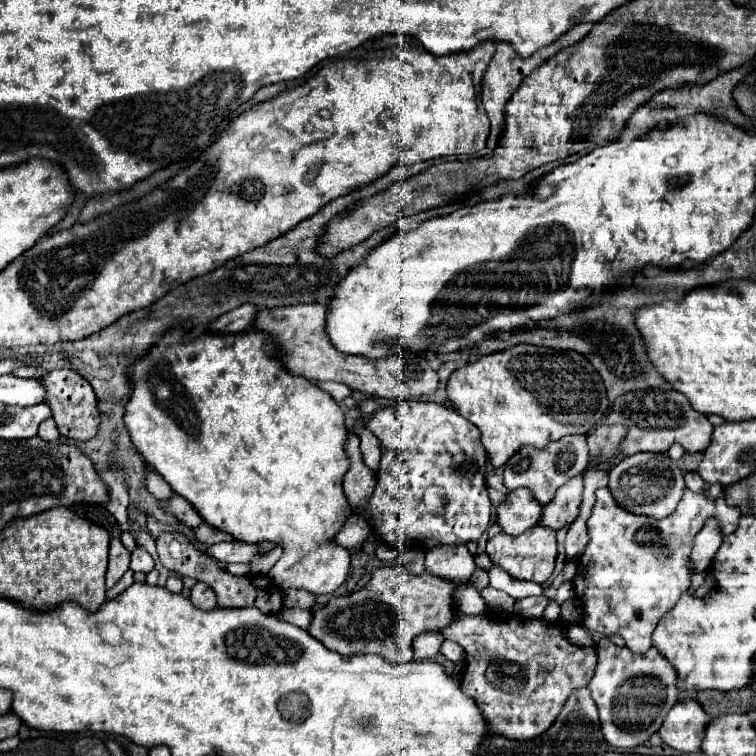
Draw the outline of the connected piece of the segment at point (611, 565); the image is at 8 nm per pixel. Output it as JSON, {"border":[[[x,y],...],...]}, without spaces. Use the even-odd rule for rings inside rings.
{"border":[[[599,488],[595,496],[597,502],[593,506],[593,514],[587,520],[589,544],[579,558],[577,578],[573,580],[575,596],[583,604],[581,626],[591,634],[621,636],[629,650],[647,652],[653,646],[651,634],[657,622],[677,604],[681,594],[691,588],[691,550],[695,536],[709,518],[719,522],[723,536],[733,534],[737,530],[741,510],[727,504],[725,492],[713,500],[707,492],[693,492],[685,488],[685,496],[677,510],[665,520],[653,520],[621,510],[613,496],[609,496],[607,488]],[[631,526],[637,532],[631,534]],[[645,528],[653,528],[661,534],[661,550],[655,548],[651,540],[643,538],[641,532]],[[613,530],[623,530],[625,536],[615,536]]]}

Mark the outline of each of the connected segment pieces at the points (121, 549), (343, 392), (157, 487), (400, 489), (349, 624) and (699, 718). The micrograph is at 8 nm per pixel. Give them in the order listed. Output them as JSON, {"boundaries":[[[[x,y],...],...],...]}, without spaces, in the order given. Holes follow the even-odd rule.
{"boundaries":[[[[119,538],[111,540],[109,550],[109,570],[107,570],[107,588],[113,588],[113,584],[129,570],[131,552],[121,544]]],[[[315,382],[321,390],[325,390],[325,392],[329,392],[337,402],[343,402],[349,394],[351,394],[351,390],[345,386],[345,384],[341,384],[341,382]]],[[[147,474],[147,488],[149,488],[149,492],[157,498],[157,500],[171,500],[171,496],[175,494],[171,488],[169,488],[169,484],[159,476],[159,474]]],[[[403,400],[399,404],[377,410],[367,428],[381,442],[381,466],[377,470],[375,490],[365,506],[369,512],[369,524],[377,538],[397,550],[429,550],[441,544],[469,544],[477,542],[487,530],[491,520],[491,500],[485,486],[487,454],[479,440],[479,430],[455,408],[437,402]],[[435,488],[435,504],[427,502],[427,492]]],[[[399,566],[377,568],[359,592],[333,596],[325,608],[317,610],[309,634],[343,656],[377,654],[391,664],[409,662],[411,642],[421,632],[439,632],[453,622],[457,612],[453,594],[457,588],[457,582],[431,576],[429,572],[413,576]]],[[[685,698],[669,710],[665,722],[659,728],[659,736],[663,744],[675,750],[699,752],[705,722],[709,722],[709,716],[703,712],[699,702]]]]}

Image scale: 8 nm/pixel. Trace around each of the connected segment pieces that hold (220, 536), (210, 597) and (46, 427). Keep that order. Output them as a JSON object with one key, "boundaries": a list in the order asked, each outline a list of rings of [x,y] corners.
{"boundaries":[[[[207,524],[199,526],[199,528],[195,530],[195,536],[197,536],[197,540],[199,540],[199,542],[205,542],[205,544],[217,544],[217,542],[233,542],[231,534],[227,534],[227,532],[221,532],[219,528],[213,528],[213,526],[207,526]]],[[[197,582],[193,588],[191,588],[191,598],[193,606],[197,606],[199,610],[213,610],[217,608],[217,598],[215,598],[215,592],[207,586],[207,584],[201,584]]],[[[51,418],[43,422],[43,426],[39,428],[39,436],[49,440],[49,442],[57,442],[61,438],[61,434],[59,434],[59,430],[57,430],[57,426],[55,426],[55,422]]]]}

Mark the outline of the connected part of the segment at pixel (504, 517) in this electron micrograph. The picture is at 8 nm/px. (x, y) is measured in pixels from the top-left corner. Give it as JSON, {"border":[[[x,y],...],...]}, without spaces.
{"border":[[[517,488],[507,494],[503,504],[497,508],[497,522],[507,534],[519,536],[533,528],[543,514],[543,504],[527,488]]]}

